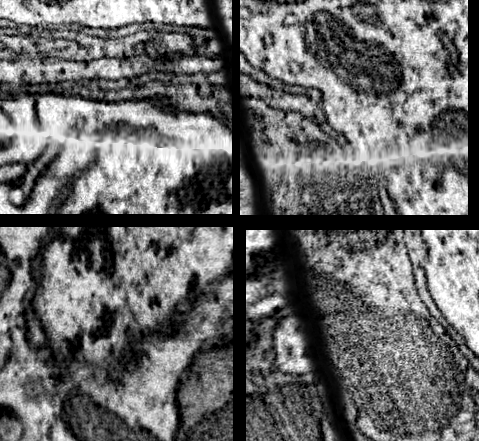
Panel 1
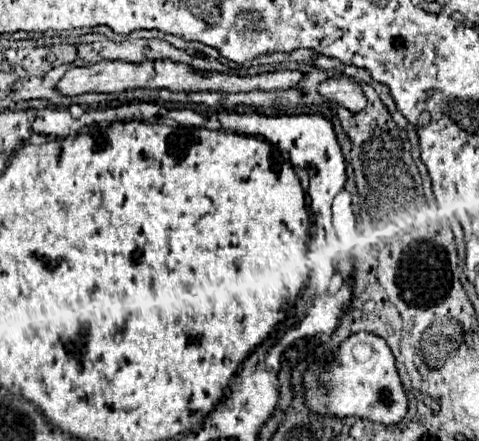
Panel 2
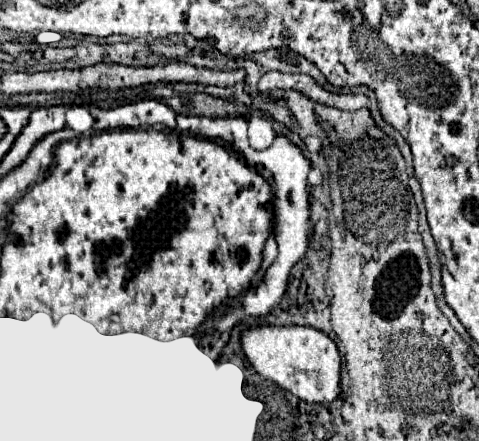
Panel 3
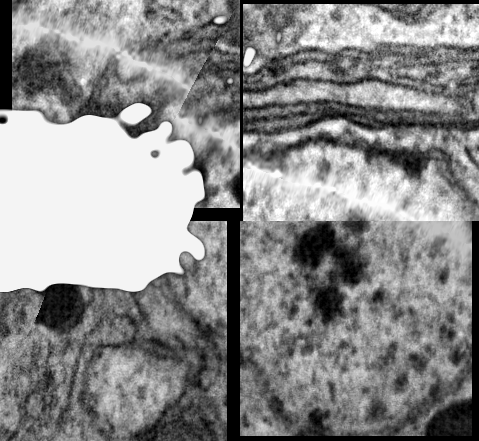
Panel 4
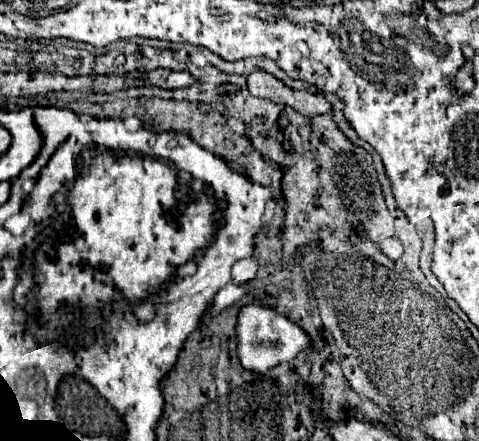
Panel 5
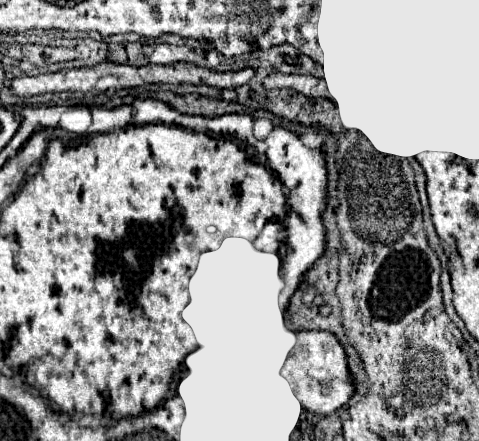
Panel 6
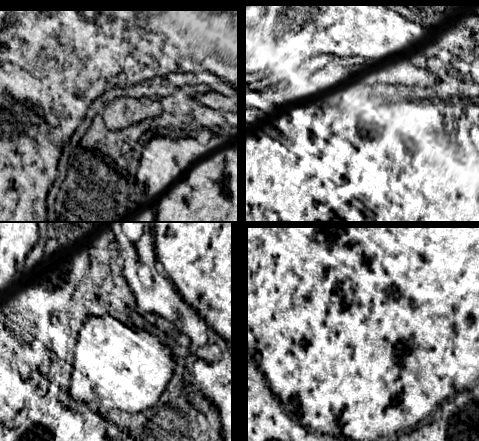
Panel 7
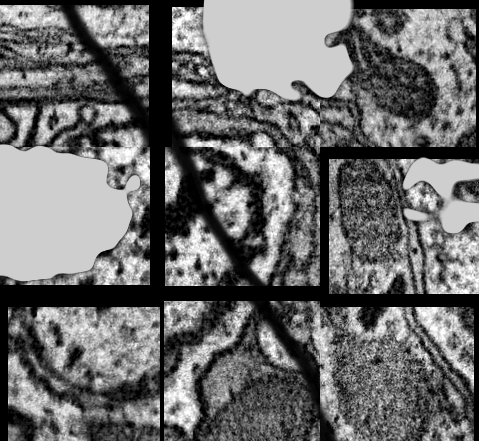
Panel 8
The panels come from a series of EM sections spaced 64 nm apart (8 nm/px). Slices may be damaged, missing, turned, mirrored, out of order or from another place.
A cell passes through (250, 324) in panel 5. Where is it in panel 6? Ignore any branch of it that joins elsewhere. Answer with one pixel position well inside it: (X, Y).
(311, 368)

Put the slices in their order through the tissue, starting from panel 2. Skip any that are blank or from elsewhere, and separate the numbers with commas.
2, 7, 4, 6, 3, 8, 1, 5

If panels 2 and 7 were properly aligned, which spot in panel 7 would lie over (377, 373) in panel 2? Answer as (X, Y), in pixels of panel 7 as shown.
(85, 361)

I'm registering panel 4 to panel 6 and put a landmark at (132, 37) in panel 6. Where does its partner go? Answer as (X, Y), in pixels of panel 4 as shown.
(348, 55)

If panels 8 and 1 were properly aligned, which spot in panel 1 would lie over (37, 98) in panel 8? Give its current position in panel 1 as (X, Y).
(30, 93)

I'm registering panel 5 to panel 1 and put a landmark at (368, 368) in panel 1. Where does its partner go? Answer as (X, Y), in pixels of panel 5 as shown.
(387, 351)

